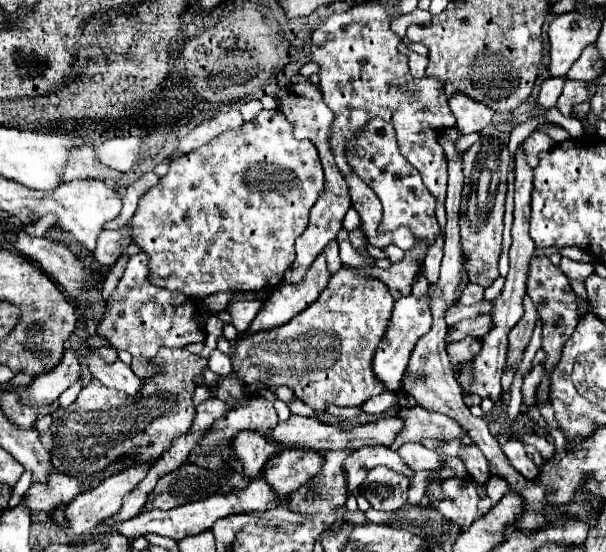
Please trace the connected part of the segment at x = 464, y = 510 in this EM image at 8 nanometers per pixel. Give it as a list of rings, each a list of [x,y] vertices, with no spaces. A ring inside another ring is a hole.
[[[446,478],[442,480],[442,494],[444,498],[432,496],[430,490],[426,490],[426,496],[430,500],[430,506],[436,508],[444,518],[456,522],[460,528],[468,528],[478,516],[478,488],[472,480],[464,478]]]

